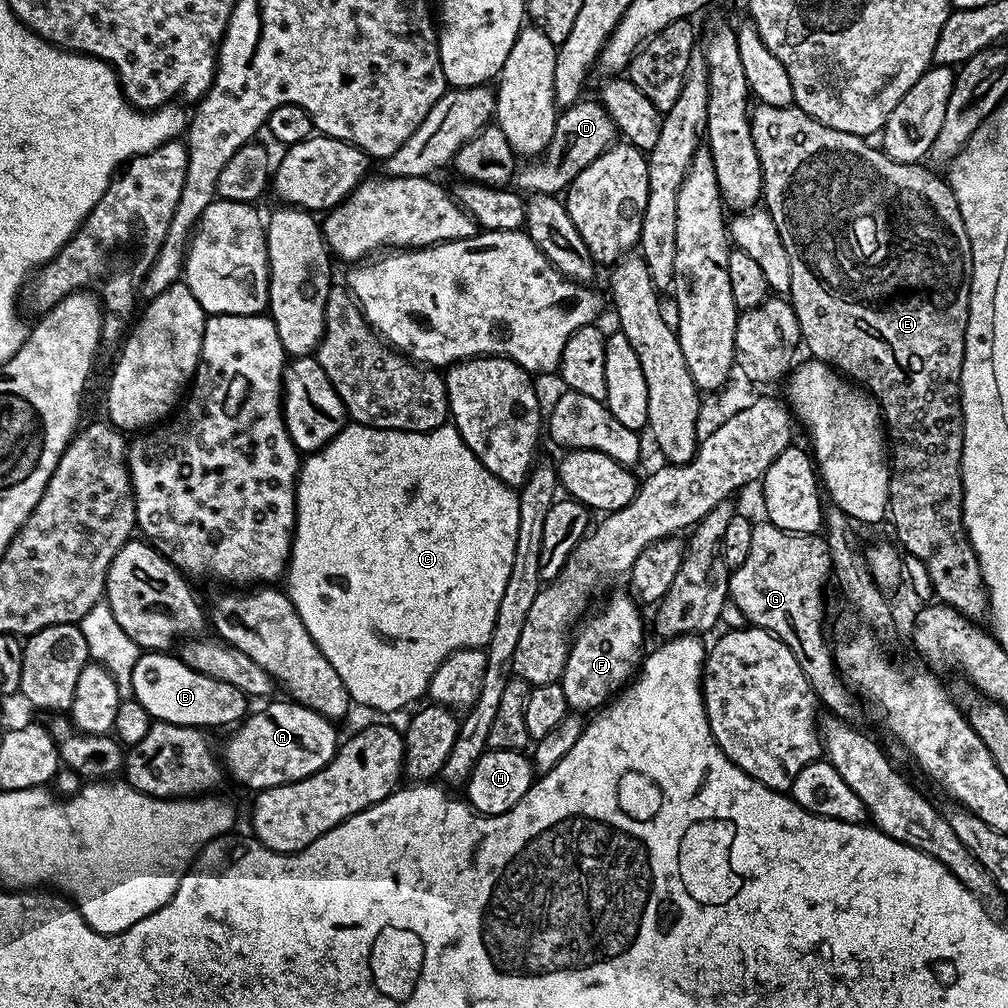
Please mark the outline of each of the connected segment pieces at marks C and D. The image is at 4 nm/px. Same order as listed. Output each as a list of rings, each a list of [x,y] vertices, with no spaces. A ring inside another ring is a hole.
[[[348,422],[324,448],[303,457],[296,477],[296,530],[292,537],[292,552],[288,556],[286,591],[306,630],[310,630],[310,638],[314,638],[318,650],[326,654],[330,666],[338,670],[338,678],[342,678],[353,705],[361,704],[376,712],[396,712],[407,704],[415,705],[415,700],[427,693],[435,671],[448,656],[463,648],[479,649],[487,645],[503,590],[510,578],[515,542],[518,541],[518,522],[517,493],[494,478],[494,474],[474,458],[474,450],[462,442],[462,434],[458,434],[451,422],[429,432],[386,430]]]
[[[581,98],[557,115],[554,134],[539,156],[521,163],[516,169],[514,184],[521,193],[556,196],[572,185],[574,178],[611,148],[617,139],[616,123],[606,114],[603,104]]]

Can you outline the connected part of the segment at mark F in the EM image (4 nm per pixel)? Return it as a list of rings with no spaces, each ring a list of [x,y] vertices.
[[[627,591],[616,592],[605,602],[601,612],[585,615],[575,629],[564,673],[558,681],[573,713],[592,714],[603,709],[637,675],[646,655],[640,610],[641,605]]]

